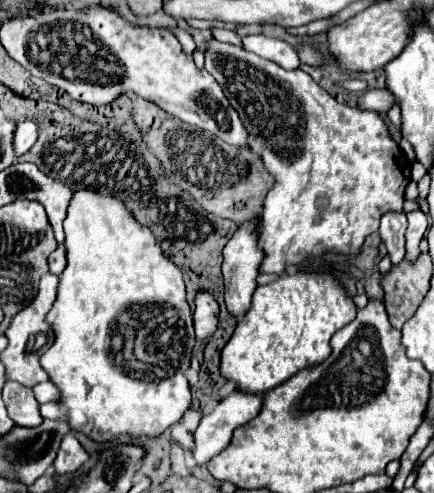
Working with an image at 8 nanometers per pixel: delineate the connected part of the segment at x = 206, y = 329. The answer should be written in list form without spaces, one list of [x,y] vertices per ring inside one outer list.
[[[199,292],[195,298],[195,312],[193,312],[193,322],[195,322],[195,336],[197,340],[211,338],[215,328],[217,328],[217,316],[219,316],[219,304],[209,292]]]

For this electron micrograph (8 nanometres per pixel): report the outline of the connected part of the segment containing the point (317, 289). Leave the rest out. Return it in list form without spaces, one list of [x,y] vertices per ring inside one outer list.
[[[295,274],[295,276],[279,276],[275,282],[259,286],[253,294],[253,306],[251,310],[237,322],[235,332],[231,340],[221,350],[221,376],[225,380],[237,382],[237,390],[243,394],[265,394],[273,390],[275,386],[283,384],[291,376],[295,376],[299,370],[313,368],[321,362],[325,362],[331,354],[329,340],[331,336],[347,326],[353,316],[357,314],[357,308],[351,298],[347,298],[345,290],[339,286],[339,282],[331,276],[323,274]]]

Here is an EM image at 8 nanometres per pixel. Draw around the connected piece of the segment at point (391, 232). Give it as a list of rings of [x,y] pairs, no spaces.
[[[389,212],[389,214],[381,216],[379,236],[387,246],[393,266],[399,264],[405,256],[405,232],[407,232],[407,216],[405,214]]]

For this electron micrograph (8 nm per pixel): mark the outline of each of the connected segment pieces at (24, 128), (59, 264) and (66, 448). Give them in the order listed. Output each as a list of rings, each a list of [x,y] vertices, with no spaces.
[[[19,122],[15,126],[15,132],[13,132],[13,150],[15,150],[15,156],[23,156],[37,140],[37,126],[33,122]]]
[[[59,244],[59,248],[49,256],[49,272],[59,276],[65,270],[65,246]]]
[[[67,432],[61,440],[61,446],[59,446],[53,466],[55,466],[57,474],[67,474],[67,472],[79,470],[87,460],[89,460],[89,454],[83,450],[83,446],[75,438],[75,434]]]

